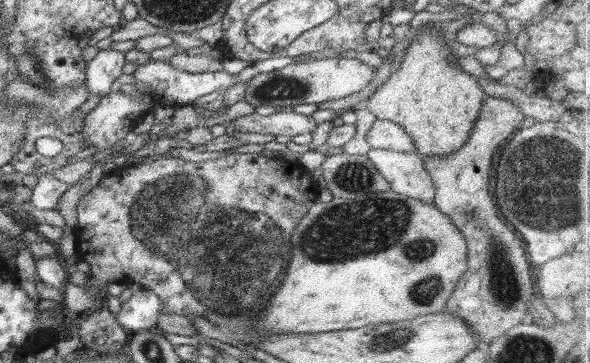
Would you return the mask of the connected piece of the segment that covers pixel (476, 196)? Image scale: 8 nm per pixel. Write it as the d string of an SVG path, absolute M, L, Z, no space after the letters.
M488 96L482 109L478 112L478 117L475 119L466 143L460 149L445 156L422 156L423 166L428 170L435 185L433 204L450 217L453 224L462 232L467 243L467 270L459 278L458 286L452 292L444 310L448 314L466 321L484 345L488 345L500 335L505 335L510 327L522 323L522 319L526 317L528 301L530 301L532 287L534 287L530 263L528 263L526 251L522 247L522 237L520 237L519 231L509 221L506 221L499 204L494 202L490 195L492 160L497 159L502 143L507 142L516 132L524 116L512 101Z

